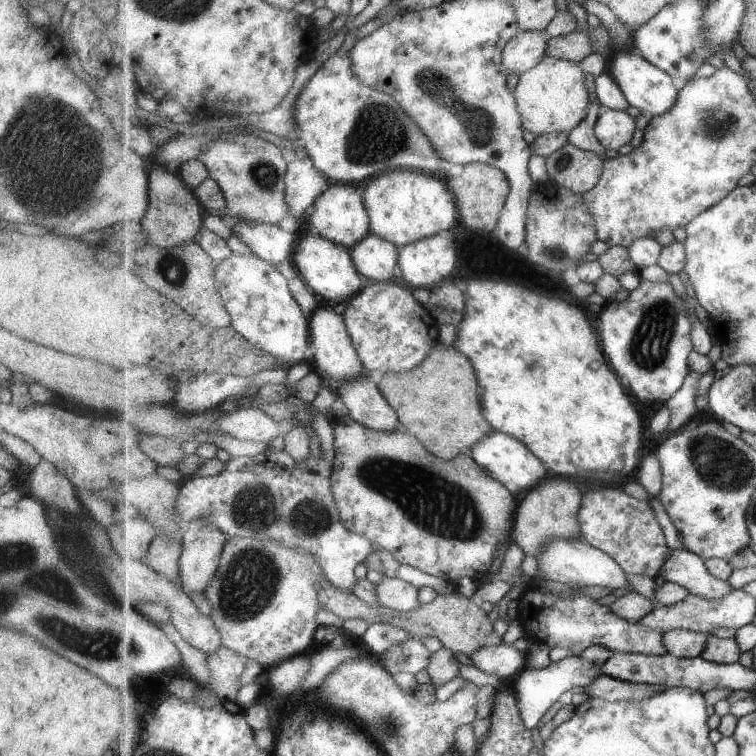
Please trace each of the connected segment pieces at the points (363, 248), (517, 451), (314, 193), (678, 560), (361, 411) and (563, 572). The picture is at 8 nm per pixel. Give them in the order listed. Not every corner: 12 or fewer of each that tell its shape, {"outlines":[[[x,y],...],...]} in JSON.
{"outlines":[[[374,233],[351,254],[360,274],[391,282],[400,248]],[[495,431],[468,454],[493,479],[533,491],[545,464],[519,439]],[[309,157],[288,164],[285,192],[298,220],[331,186]],[[670,550],[658,576],[693,595],[723,600],[736,590],[706,560]],[[377,377],[341,385],[349,416],[375,431],[404,429]],[[583,539],[552,541],[537,577],[635,591],[623,567]]]}

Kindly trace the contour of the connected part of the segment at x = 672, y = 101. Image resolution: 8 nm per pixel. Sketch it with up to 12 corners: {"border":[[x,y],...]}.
{"border":[[637,50],[608,70],[629,105],[648,118],[669,113],[677,81]]}

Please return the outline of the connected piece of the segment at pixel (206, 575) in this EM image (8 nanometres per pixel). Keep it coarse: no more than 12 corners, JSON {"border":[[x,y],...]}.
{"border":[[195,517],[184,534],[180,582],[205,598],[231,540]]}

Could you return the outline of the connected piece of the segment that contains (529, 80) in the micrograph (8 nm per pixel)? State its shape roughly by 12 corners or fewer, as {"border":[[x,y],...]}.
{"border":[[554,57],[520,77],[535,136],[571,133],[591,103],[579,63]]}

